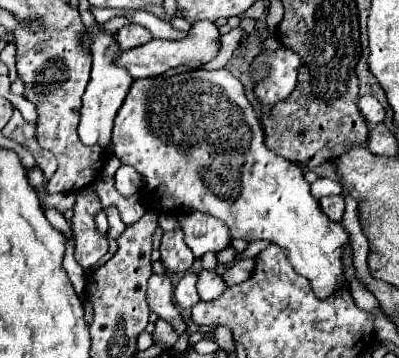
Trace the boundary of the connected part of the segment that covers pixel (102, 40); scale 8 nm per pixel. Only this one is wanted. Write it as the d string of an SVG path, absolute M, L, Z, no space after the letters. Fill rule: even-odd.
M99 31L95 35L95 41L91 41L91 55L93 55L93 69L91 69L91 79L89 85L83 93L83 107L81 107L81 123L79 123L79 139L83 143L97 143L101 147L109 147L111 143L111 129L113 129L113 119L123 105L123 99L129 93L129 87L133 83L133 77L119 67L115 61L119 57L119 43L113 33Z

